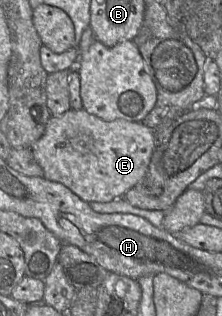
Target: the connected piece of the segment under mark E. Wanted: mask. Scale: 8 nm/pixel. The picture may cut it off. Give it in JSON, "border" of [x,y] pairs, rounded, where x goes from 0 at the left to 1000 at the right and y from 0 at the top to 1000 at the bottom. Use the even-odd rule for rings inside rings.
{"border":[[[320,342],[270,367],[230,367],[198,424],[135,475],[207,566],[284,582],[410,642],[554,627],[653,557],[698,456],[698,411],[640,386],[473,383],[378,345]]]}

